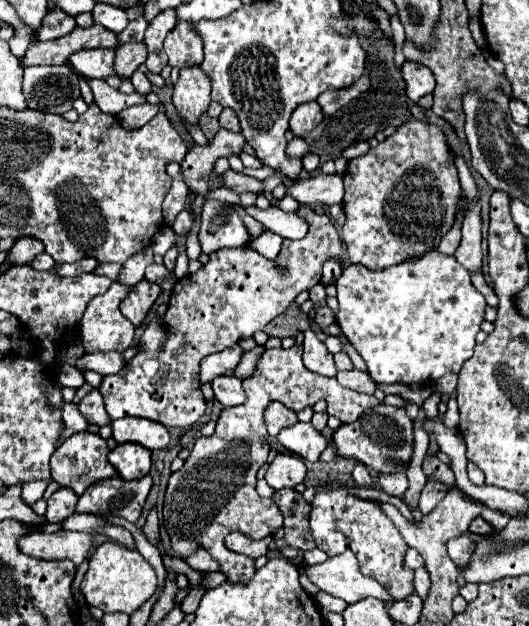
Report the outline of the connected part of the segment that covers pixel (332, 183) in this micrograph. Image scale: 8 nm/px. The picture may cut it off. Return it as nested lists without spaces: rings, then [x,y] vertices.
[[[317,174],[309,180],[297,180],[295,186],[287,188],[287,196],[297,200],[301,206],[313,206],[313,204],[341,204],[343,200],[343,178],[341,176],[327,176]]]

